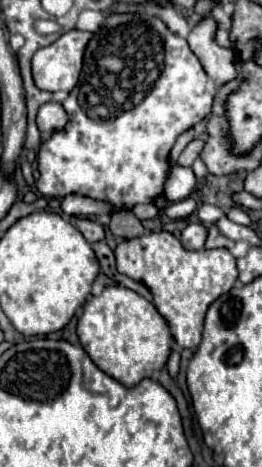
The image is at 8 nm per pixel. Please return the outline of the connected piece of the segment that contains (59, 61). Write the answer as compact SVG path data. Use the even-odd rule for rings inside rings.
M72 29L32 57L36 87L44 91L70 91L80 77L82 57L92 33Z

